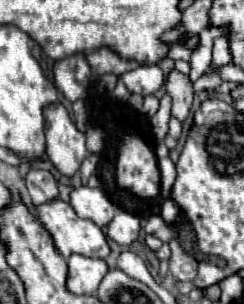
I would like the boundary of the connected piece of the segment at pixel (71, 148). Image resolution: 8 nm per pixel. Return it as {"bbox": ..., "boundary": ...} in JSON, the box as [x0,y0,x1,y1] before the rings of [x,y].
{"bbox":[45,104,89,176],"boundary":[[[61,104],[47,106],[45,136],[47,156],[53,168],[63,176],[73,176],[79,170],[81,162],[89,156],[89,152],[85,148],[85,134],[75,128]]]}

